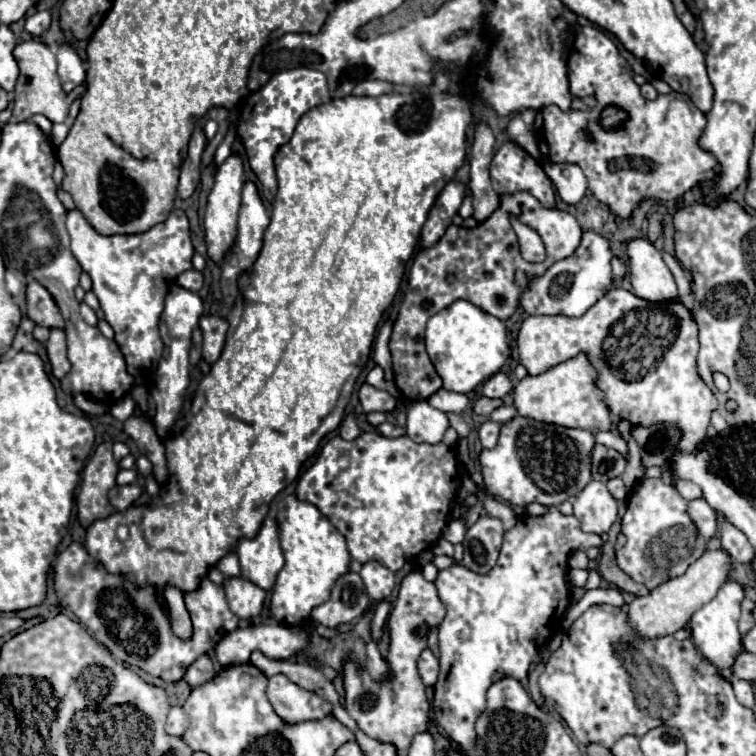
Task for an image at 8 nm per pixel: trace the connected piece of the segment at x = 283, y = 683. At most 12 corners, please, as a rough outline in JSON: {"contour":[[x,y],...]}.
{"contour":[[268,679],[268,699],[288,725],[320,721],[332,705],[292,683]]}

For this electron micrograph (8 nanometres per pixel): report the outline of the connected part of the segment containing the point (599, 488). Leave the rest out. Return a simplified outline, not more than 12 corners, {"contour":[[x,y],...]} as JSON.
{"contour":[[602,481],[574,499],[574,517],[588,533],[606,533],[616,501]]}

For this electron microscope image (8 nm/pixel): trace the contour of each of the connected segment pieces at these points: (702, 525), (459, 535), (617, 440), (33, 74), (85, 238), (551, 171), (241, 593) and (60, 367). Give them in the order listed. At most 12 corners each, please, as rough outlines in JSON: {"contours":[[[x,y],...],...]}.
{"contours":[[[694,499],[688,513],[700,535],[710,541],[716,535],[716,511]],[[466,519],[450,521],[444,529],[444,539],[460,543],[466,535]],[[616,431],[594,433],[600,445],[608,445],[628,459],[628,445]],[[38,39],[16,45],[20,67],[10,121],[62,123],[72,97]],[[68,211],[134,385],[164,349],[164,297],[192,269],[184,211],[138,235],[100,235]],[[546,161],[564,203],[576,205],[588,183],[578,165]],[[242,575],[224,581],[230,609],[240,619],[262,611],[266,591]],[[62,329],[50,331],[46,351],[56,379],[66,377],[70,361]]]}

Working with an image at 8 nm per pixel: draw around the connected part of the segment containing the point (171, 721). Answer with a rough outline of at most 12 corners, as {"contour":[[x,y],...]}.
{"contour":[[182,707],[170,709],[166,731],[184,735],[186,715]]}

